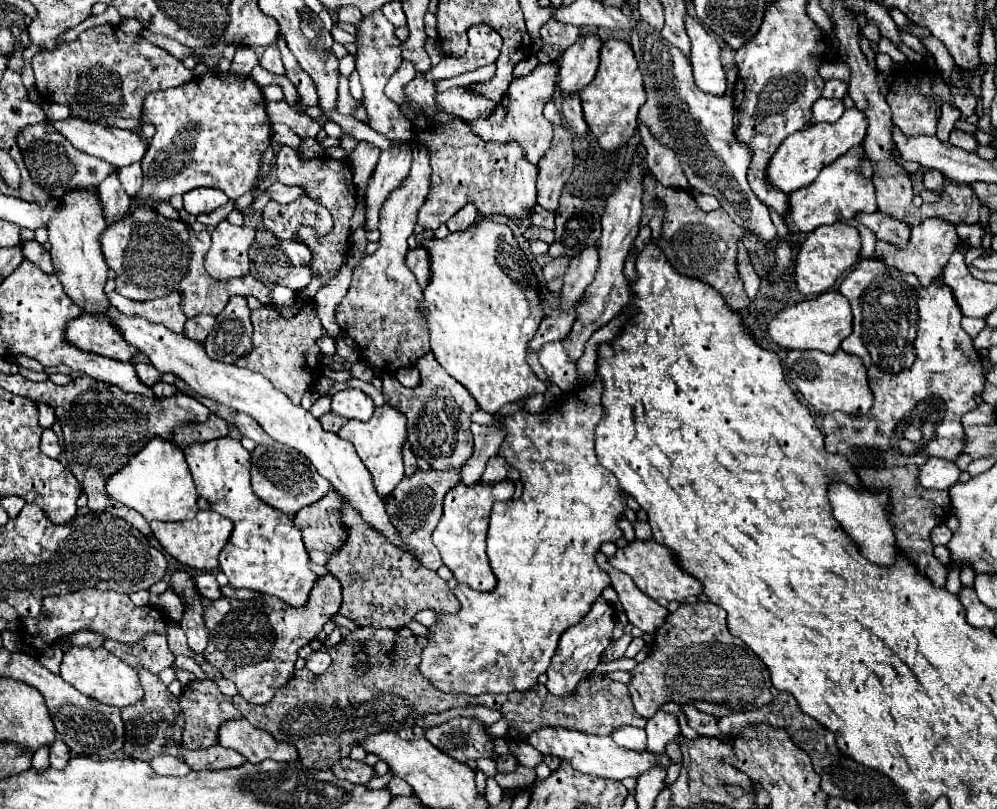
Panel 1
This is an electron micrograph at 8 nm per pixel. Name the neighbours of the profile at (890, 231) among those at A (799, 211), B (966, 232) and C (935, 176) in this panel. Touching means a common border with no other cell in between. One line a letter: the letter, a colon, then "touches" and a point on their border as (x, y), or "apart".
A: touches (865, 212)
B: apart
C: apart

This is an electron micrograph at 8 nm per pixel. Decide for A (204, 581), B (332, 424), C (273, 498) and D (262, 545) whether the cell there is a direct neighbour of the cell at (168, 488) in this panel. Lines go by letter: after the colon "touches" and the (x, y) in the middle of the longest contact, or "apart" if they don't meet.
A: apart
B: apart
C: apart
D: touches (190, 471)

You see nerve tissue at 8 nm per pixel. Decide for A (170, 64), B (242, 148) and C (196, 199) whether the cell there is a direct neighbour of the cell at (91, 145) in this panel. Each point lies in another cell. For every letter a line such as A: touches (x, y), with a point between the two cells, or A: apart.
A: touches (103, 124)
B: touches (146, 152)
C: apart

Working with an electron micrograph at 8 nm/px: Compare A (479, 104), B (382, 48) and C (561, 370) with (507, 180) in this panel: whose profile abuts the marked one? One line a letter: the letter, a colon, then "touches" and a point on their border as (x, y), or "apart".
A: touches (446, 113)
B: touches (413, 131)
C: apart

